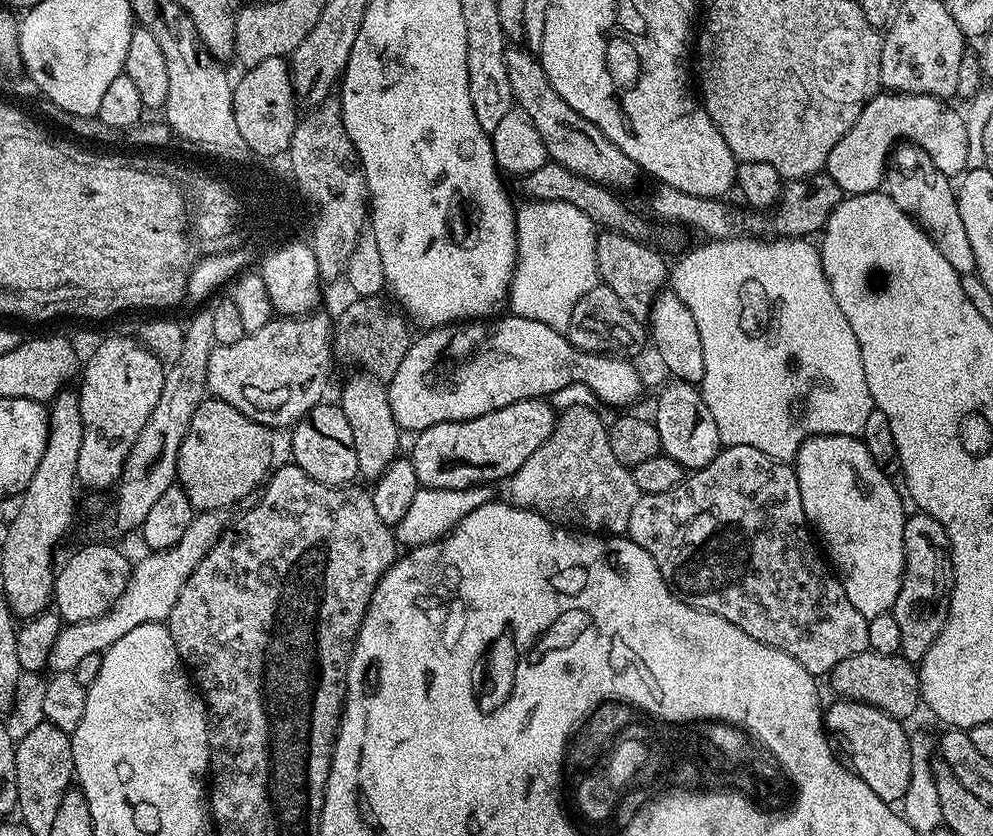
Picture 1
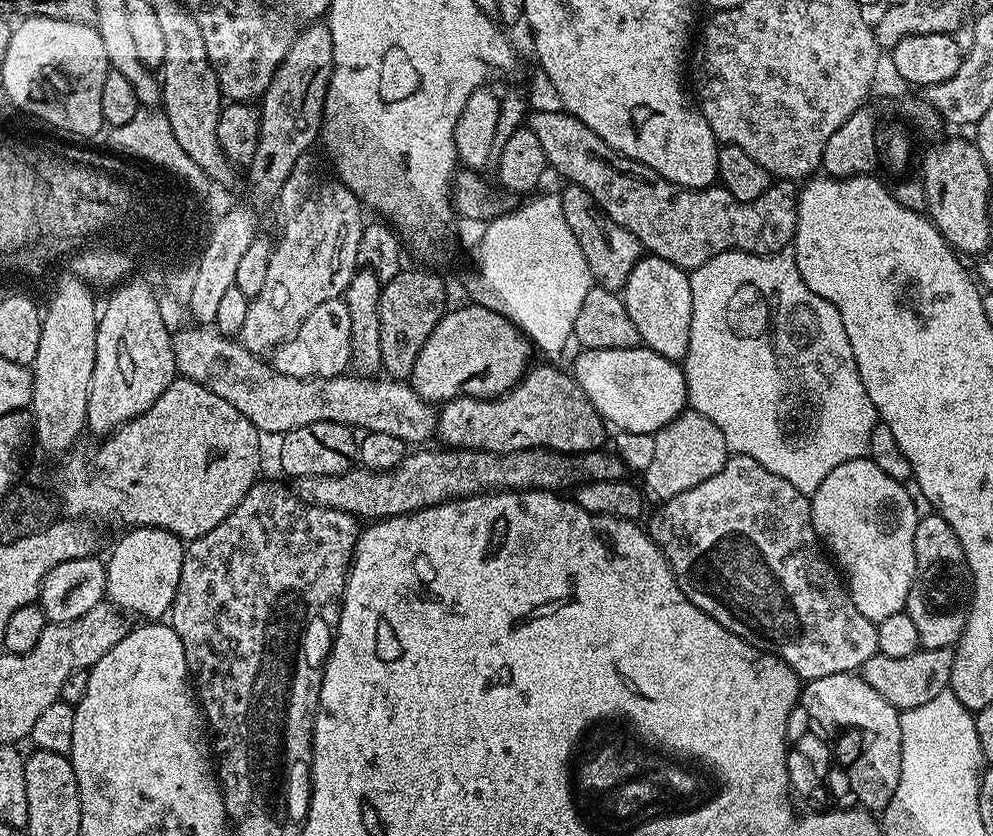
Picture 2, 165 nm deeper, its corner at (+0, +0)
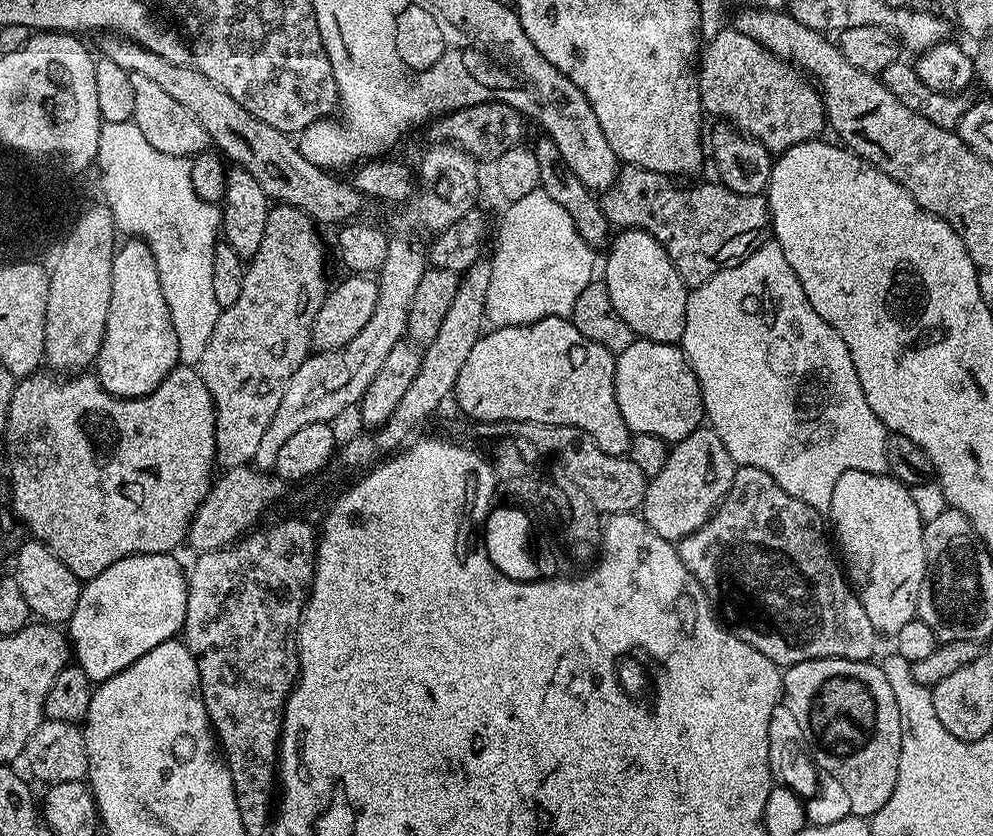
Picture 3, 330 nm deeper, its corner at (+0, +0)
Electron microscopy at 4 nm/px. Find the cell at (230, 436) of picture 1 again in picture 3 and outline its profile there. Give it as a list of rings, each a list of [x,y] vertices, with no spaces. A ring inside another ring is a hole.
[[[177,366],[153,390],[145,396],[135,396],[129,400],[123,396],[111,396],[92,374],[72,374],[61,378],[48,370],[41,370],[23,377],[13,387],[10,406],[8,407],[8,421],[2,430],[4,444],[8,447],[8,476],[10,481],[10,495],[12,509],[19,516],[21,524],[35,539],[47,546],[66,566],[70,566],[73,574],[87,582],[102,574],[108,566],[127,556],[175,553],[176,547],[188,539],[188,525],[192,523],[194,514],[200,503],[206,499],[214,483],[212,468],[216,462],[216,411],[214,402],[210,398],[210,390],[206,390],[206,382],[202,382],[199,371],[192,366]]]

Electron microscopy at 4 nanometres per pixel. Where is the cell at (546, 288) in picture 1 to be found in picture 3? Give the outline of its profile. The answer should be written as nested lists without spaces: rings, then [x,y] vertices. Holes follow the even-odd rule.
[[[542,190],[526,194],[526,198],[513,200],[507,207],[500,220],[500,233],[494,236],[496,253],[490,256],[492,269],[485,300],[487,323],[492,328],[505,328],[533,324],[551,316],[571,317],[578,294],[582,294],[582,290],[593,283],[592,271],[598,268],[598,260],[592,257],[595,256],[594,249],[585,242],[582,234],[578,234],[574,218],[570,218],[570,214]]]

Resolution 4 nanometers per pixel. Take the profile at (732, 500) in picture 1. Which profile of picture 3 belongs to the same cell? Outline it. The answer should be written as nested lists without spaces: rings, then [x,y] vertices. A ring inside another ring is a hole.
[[[754,466],[737,467],[734,482],[728,493],[724,495],[724,501],[719,504],[715,512],[712,513],[712,517],[701,528],[694,530],[694,534],[678,541],[678,551],[686,570],[690,570],[690,574],[694,574],[694,578],[698,578],[698,582],[708,599],[719,609],[722,616],[722,611],[724,611],[725,617],[723,616],[723,619],[729,625],[741,624],[742,627],[749,628],[756,636],[749,635],[747,637],[748,644],[754,646],[754,650],[766,654],[766,658],[770,658],[770,662],[774,662],[778,666],[787,666],[798,662],[810,662],[818,658],[872,660],[875,657],[878,634],[874,630],[874,626],[870,626],[870,618],[866,618],[866,610],[862,610],[859,595],[853,591],[846,579],[845,569],[830,543],[825,517],[810,506],[806,506],[806,502],[798,502],[798,498],[794,498],[794,494],[786,494],[786,490],[782,490],[782,486],[778,486],[778,482],[774,482],[774,478],[770,478],[770,474],[766,474],[766,470],[758,470]]]

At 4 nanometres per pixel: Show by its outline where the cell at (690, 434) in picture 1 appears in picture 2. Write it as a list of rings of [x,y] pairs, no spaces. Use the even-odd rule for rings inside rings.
[[[691,410],[681,412],[678,418],[654,435],[654,459],[642,474],[642,492],[656,506],[686,490],[694,490],[694,486],[698,486],[698,482],[706,482],[706,478],[714,478],[714,474],[726,466],[730,455],[722,430],[718,430],[710,418]]]

